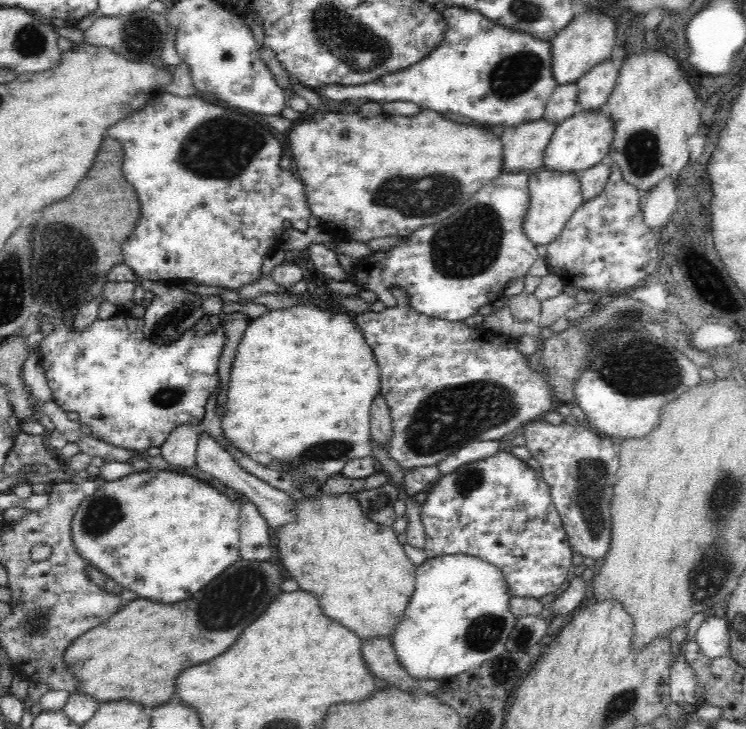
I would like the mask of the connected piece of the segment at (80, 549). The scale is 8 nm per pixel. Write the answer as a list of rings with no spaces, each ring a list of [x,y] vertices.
[[[149,468],[112,482],[98,482],[76,510],[71,526],[72,544],[86,564],[98,568],[122,588],[136,592],[140,598],[172,604],[204,588],[240,558],[239,512],[236,501],[231,501],[205,479],[175,470]]]

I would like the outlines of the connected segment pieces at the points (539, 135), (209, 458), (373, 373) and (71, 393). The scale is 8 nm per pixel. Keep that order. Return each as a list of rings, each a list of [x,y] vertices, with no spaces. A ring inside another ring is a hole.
[[[541,119],[504,129],[502,146],[502,173],[528,174],[544,168],[544,152],[556,128],[556,123]]]
[[[204,432],[200,434],[195,464],[200,471],[207,473],[213,478],[218,478],[218,480],[226,486],[234,488],[234,490],[248,497],[248,499],[258,507],[258,511],[260,511],[260,514],[266,519],[269,526],[273,526],[276,529],[278,525],[285,524],[286,521],[291,519],[293,515],[292,497],[284,493],[284,491],[276,489],[265,481],[258,479],[255,475],[248,473],[234,461],[232,455],[230,455],[228,451],[225,451],[218,441]]]
[[[298,304],[285,309],[268,310],[256,319],[252,319],[246,327],[235,353],[235,360],[231,366],[230,386],[228,386],[228,402],[226,413],[220,416],[224,436],[244,455],[268,468],[286,471],[290,474],[300,474],[323,483],[330,476],[340,473],[348,460],[366,458],[372,454],[370,447],[370,406],[372,400],[380,392],[380,367],[375,359],[370,345],[366,342],[360,327],[345,313],[334,312],[328,307],[314,304]]]
[[[126,312],[116,313],[108,319],[96,319],[88,328],[80,329],[76,333],[74,325],[66,326],[65,323],[54,325],[52,332],[46,336],[38,345],[40,348],[40,362],[42,369],[44,369],[45,377],[52,391],[53,402],[60,410],[68,412],[77,412],[79,414],[80,424],[88,425],[92,429],[92,436],[94,438],[103,440],[105,443],[117,446],[118,448],[125,448],[131,451],[136,451],[146,454],[152,446],[161,447],[168,436],[177,428],[183,425],[200,425],[203,418],[208,396],[218,388],[218,360],[222,354],[222,348],[226,344],[226,333],[224,333],[224,326],[222,324],[222,317],[216,314],[204,313],[202,318],[198,320],[194,326],[190,327],[179,339],[167,345],[154,344],[148,340],[143,333],[144,321],[143,318],[135,318]]]

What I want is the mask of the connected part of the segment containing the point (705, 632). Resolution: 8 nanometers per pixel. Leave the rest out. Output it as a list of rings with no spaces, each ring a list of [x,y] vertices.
[[[716,615],[705,618],[694,640],[703,654],[709,658],[720,658],[726,655],[729,650],[729,631],[726,619]]]

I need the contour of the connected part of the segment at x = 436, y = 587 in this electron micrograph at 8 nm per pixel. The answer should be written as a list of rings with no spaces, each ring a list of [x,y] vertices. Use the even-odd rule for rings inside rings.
[[[444,555],[426,559],[417,566],[415,588],[404,613],[394,624],[390,636],[397,661],[416,680],[444,680],[466,670],[479,668],[486,660],[503,655],[506,642],[516,624],[516,616],[510,613],[510,593],[504,586],[504,575],[493,564],[477,556]]]

